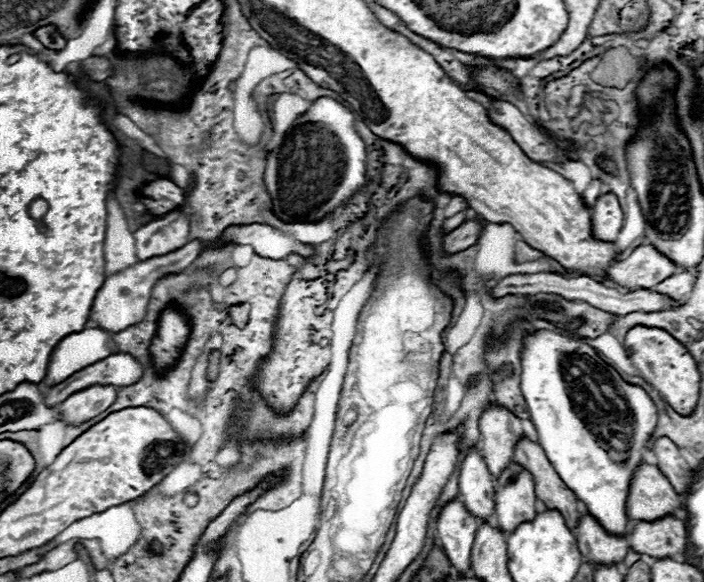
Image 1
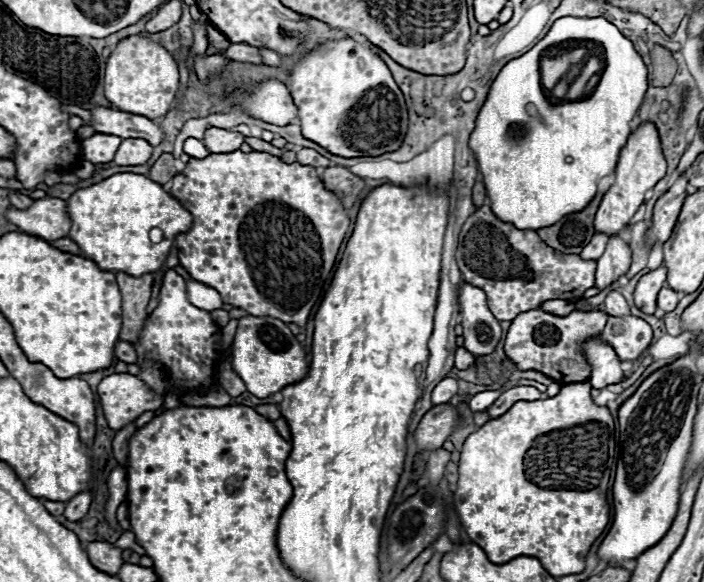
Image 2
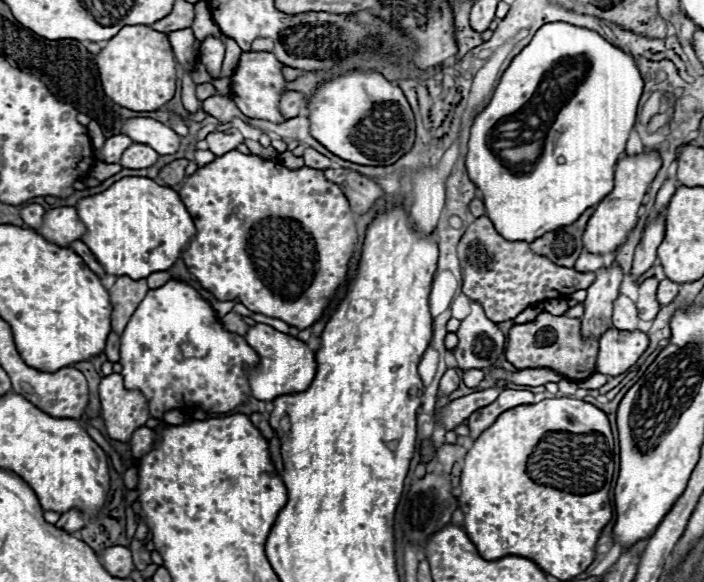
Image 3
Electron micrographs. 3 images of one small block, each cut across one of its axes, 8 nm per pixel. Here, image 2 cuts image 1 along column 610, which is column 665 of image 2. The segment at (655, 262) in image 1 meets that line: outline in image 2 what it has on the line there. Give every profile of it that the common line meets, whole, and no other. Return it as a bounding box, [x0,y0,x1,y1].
[634,266,668,314]

